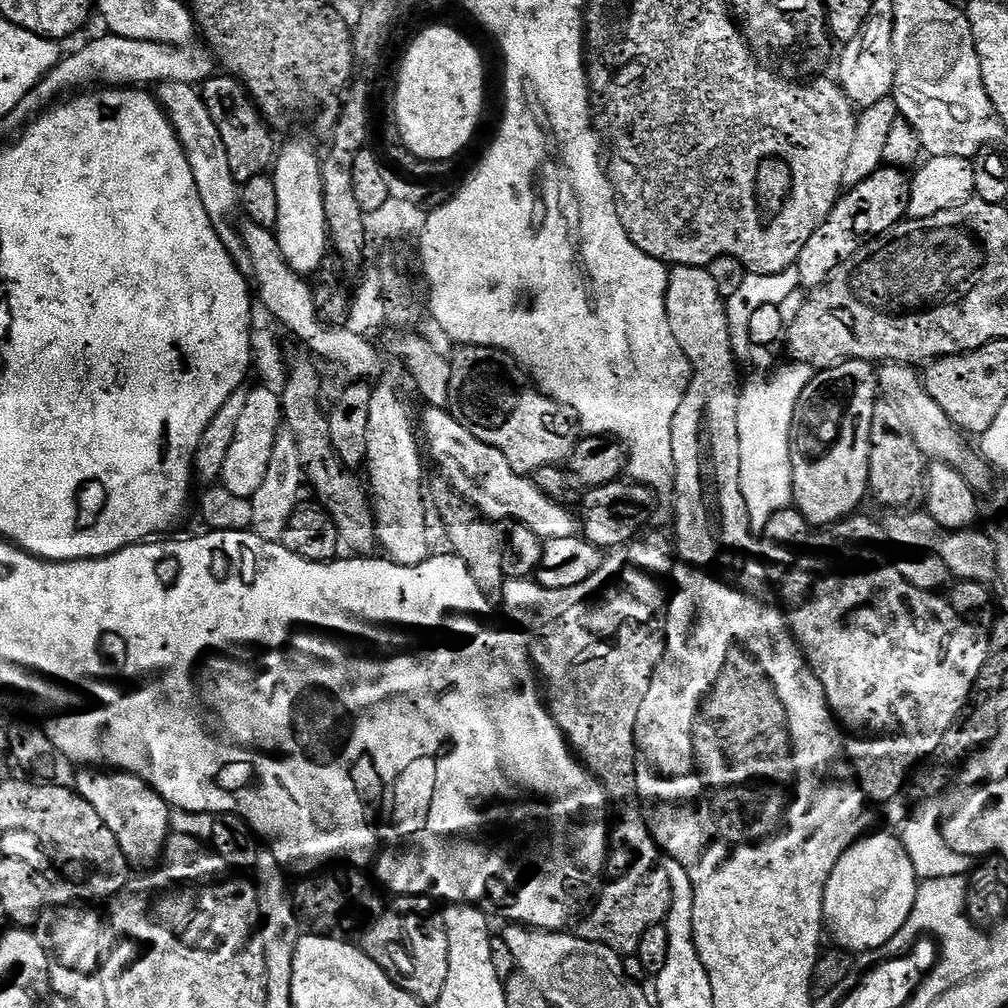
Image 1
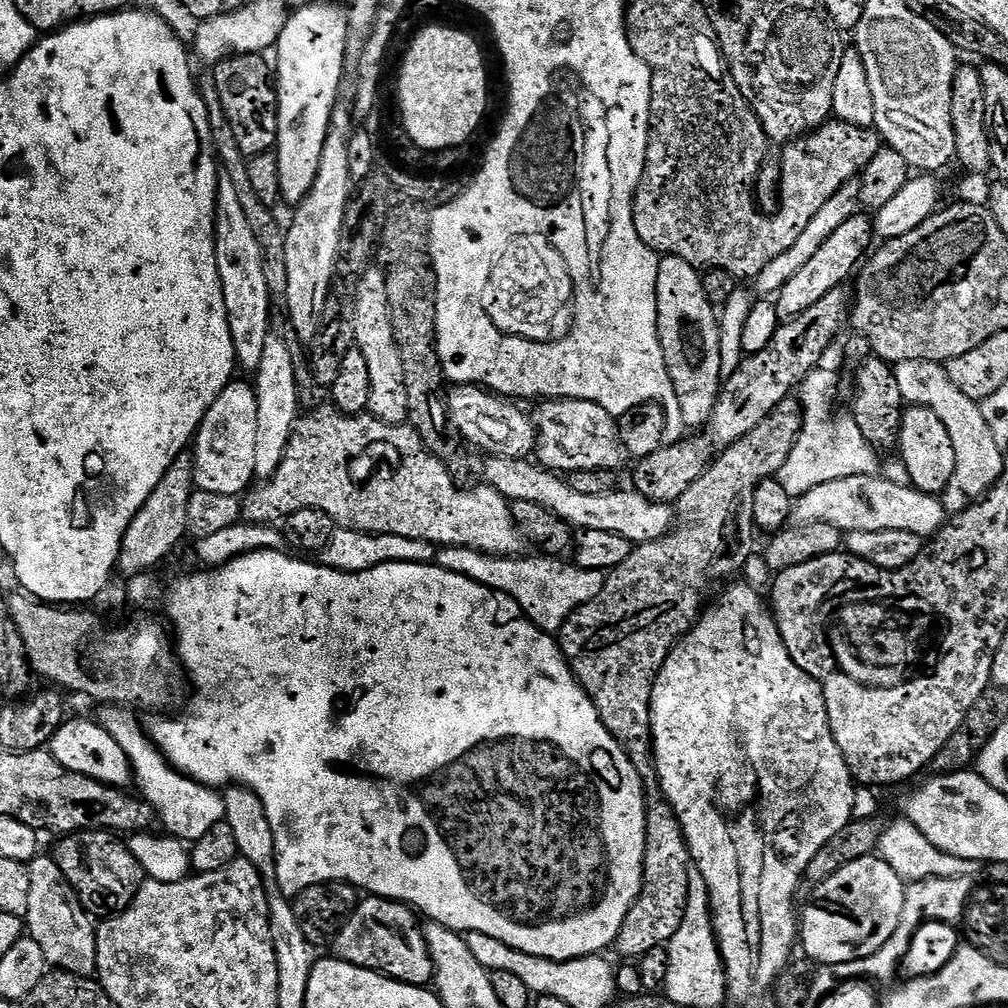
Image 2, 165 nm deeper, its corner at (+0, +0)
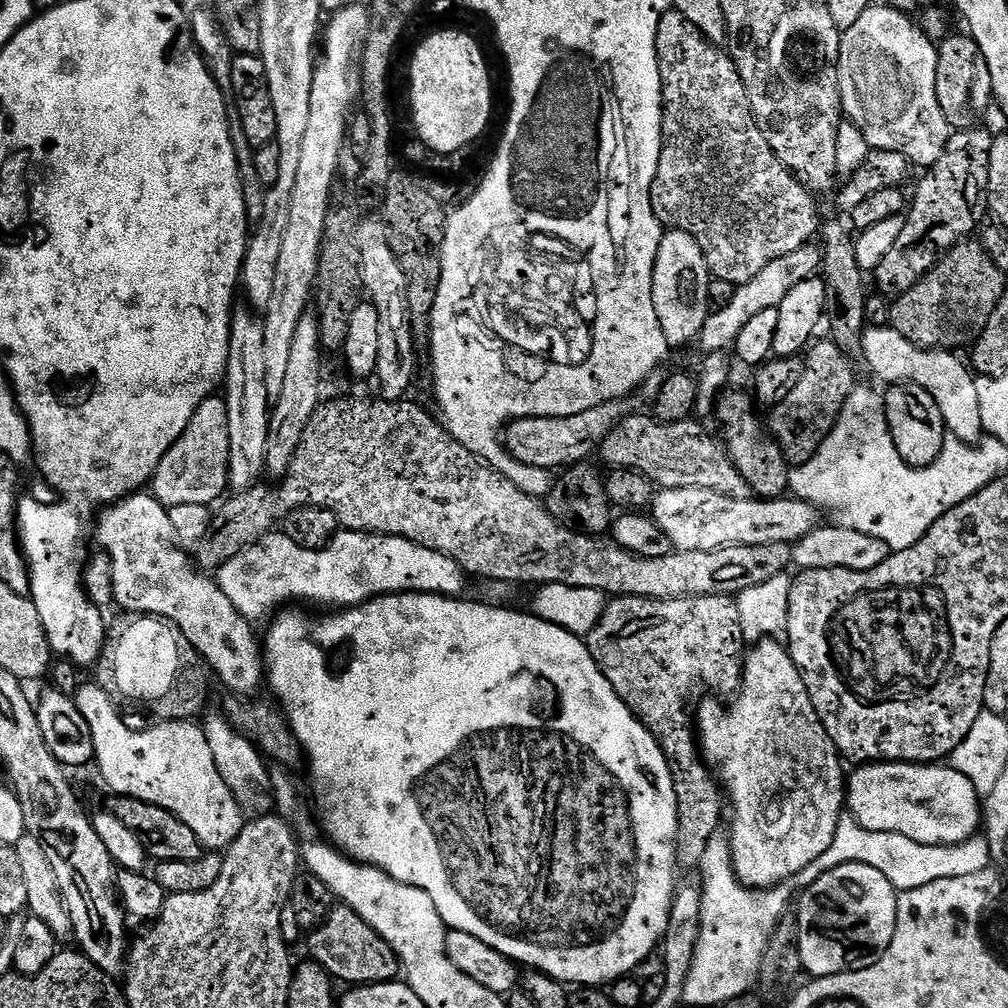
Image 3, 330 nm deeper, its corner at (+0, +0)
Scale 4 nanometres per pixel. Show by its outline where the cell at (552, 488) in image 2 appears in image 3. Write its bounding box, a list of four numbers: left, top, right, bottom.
[650,488,821,552]

